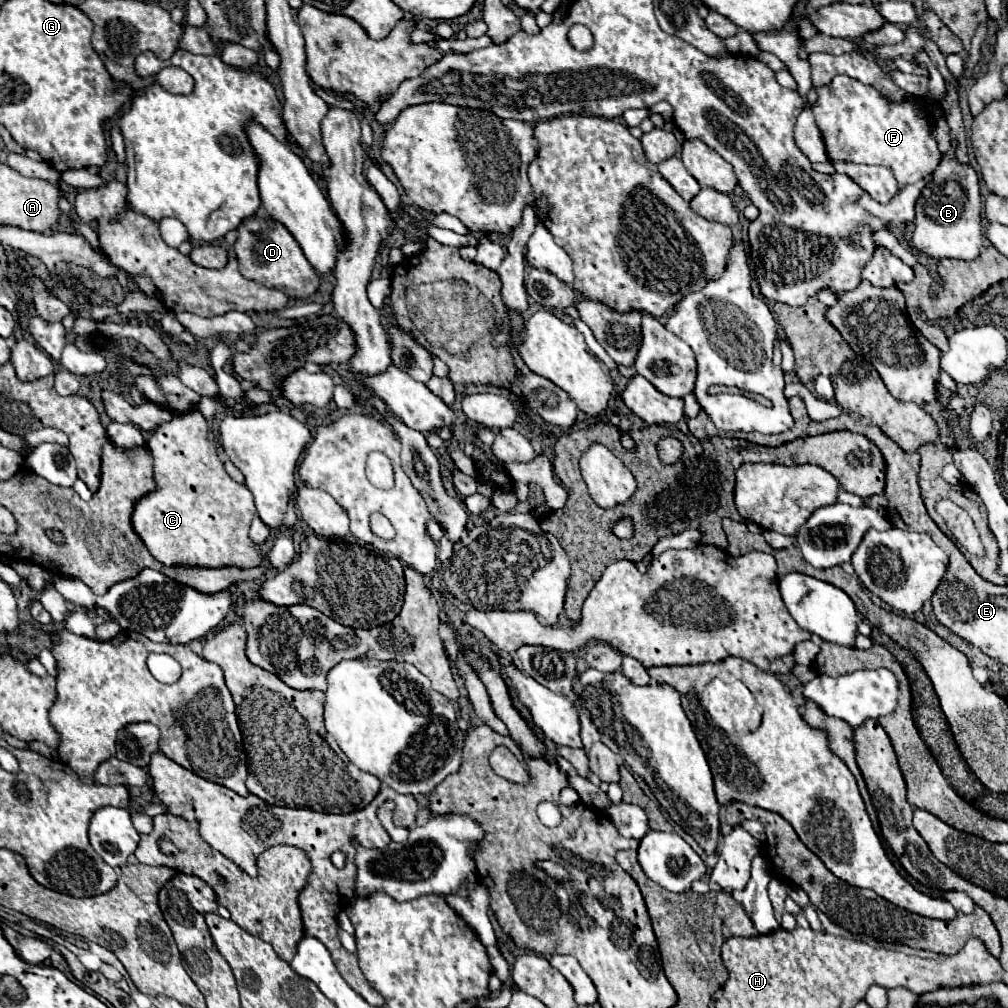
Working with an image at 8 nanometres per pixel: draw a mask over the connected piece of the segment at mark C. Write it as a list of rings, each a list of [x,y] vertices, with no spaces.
[[[193,410],[185,416],[175,416],[171,422],[157,426],[157,430],[147,438],[147,448],[153,454],[155,464],[155,482],[157,490],[143,496],[133,512],[133,528],[151,550],[151,554],[167,566],[187,564],[203,568],[253,568],[263,564],[263,554],[259,546],[249,540],[249,526],[255,516],[255,504],[251,492],[237,484],[223,468],[223,462],[217,456],[215,442],[209,436],[209,424],[205,418]]]

